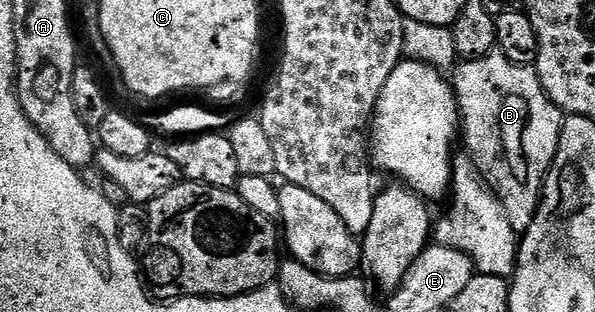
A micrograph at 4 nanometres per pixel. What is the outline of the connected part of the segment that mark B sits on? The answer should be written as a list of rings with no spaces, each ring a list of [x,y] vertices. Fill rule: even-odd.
[[[495,50],[479,60],[462,60],[452,75],[454,96],[458,99],[460,136],[466,139],[465,151],[474,159],[476,166],[485,176],[494,193],[500,198],[512,222],[512,230],[524,233],[532,226],[532,218],[538,213],[538,202],[542,199],[542,186],[550,164],[558,149],[558,139],[564,113],[546,96],[533,67],[525,68],[508,62],[501,52]]]

